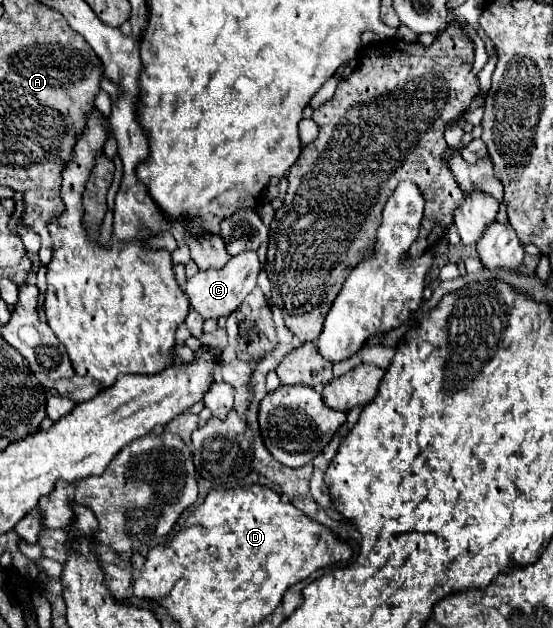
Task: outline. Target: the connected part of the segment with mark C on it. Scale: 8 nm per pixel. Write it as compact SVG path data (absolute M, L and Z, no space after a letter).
M246 250L246 252L240 252L238 256L230 256L228 264L222 266L220 270L206 270L206 272L200 270L192 278L188 278L184 286L186 294L190 296L190 306L198 310L204 320L232 314L242 304L242 300L256 288L256 278L260 270L262 270L262 264L254 250Z

